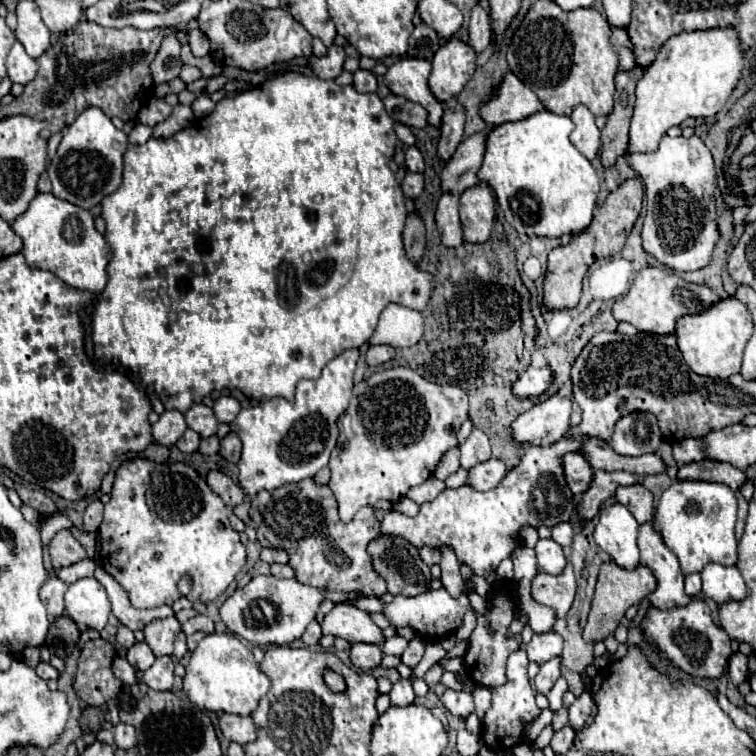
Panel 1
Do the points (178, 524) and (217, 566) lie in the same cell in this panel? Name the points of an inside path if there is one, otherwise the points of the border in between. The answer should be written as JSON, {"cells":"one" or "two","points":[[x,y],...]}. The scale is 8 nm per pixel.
{"cells":"one","points":[[196,554]]}

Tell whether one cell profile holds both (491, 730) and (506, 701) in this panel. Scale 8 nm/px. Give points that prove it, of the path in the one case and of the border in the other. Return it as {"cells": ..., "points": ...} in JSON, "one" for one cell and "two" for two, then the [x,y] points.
{"cells":"one","points":[[492,719]]}

